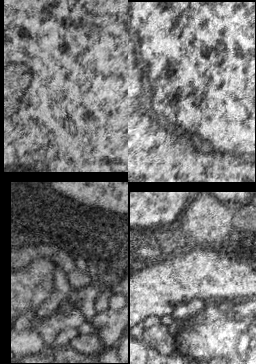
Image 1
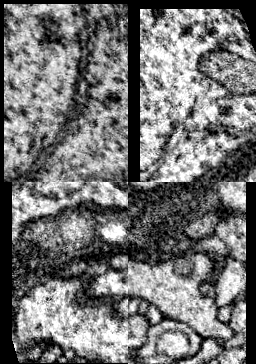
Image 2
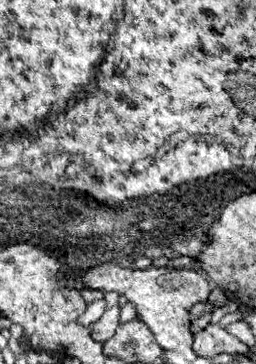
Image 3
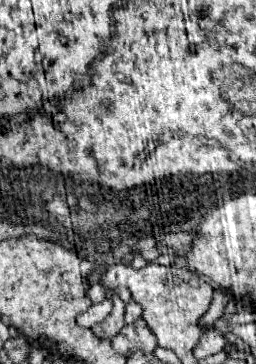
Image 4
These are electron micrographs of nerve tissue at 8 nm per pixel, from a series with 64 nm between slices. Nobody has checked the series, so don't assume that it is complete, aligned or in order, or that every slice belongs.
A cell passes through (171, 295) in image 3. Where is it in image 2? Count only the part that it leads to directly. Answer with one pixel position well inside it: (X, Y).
(173, 286)

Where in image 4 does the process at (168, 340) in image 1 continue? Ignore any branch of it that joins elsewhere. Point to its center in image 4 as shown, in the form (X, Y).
(113, 325)

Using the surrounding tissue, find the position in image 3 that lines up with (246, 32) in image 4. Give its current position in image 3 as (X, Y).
(251, 40)

